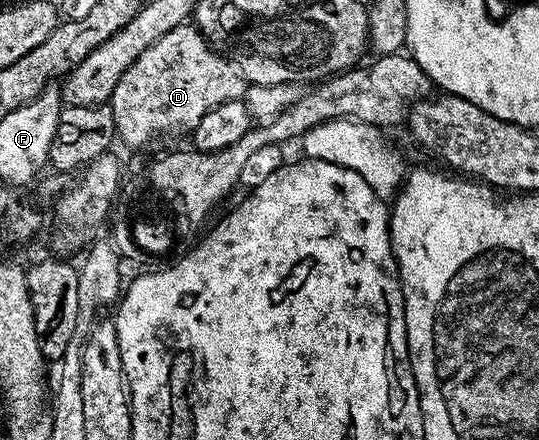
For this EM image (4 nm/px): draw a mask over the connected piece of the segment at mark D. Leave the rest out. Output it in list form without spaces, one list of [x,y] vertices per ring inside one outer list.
[[[194,25],[172,28],[140,56],[116,85],[108,105],[114,110],[114,129],[119,140],[130,147],[150,147],[154,139],[189,136],[216,105],[229,99],[242,99],[248,86],[246,78],[225,54],[217,55],[205,35]]]

